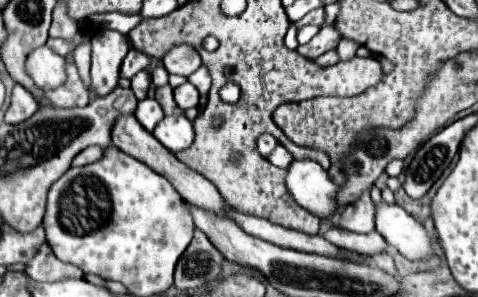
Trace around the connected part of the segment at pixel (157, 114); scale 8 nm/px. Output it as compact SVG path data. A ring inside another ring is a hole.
M144 98L144 100L140 100L137 104L134 115L148 132L152 132L154 126L164 118L162 106L158 104L156 98Z

